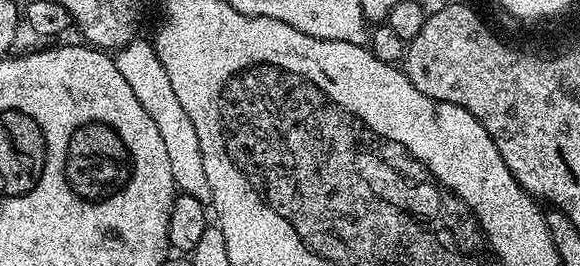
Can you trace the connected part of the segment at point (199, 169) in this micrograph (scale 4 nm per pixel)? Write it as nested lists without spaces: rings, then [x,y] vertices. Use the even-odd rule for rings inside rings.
[[[138,36],[121,50],[115,51],[114,57],[118,72],[122,72],[126,84],[130,84],[134,96],[138,96],[138,104],[146,108],[150,120],[154,120],[158,133],[162,135],[166,157],[170,160],[170,176],[174,176],[177,191],[186,196],[194,196],[194,200],[199,200],[205,208],[211,207],[212,193],[206,177],[206,167],[202,164],[198,131],[194,129],[194,120],[190,120],[190,116],[186,116],[186,111],[182,109],[182,103],[170,84],[170,76],[166,76],[166,68],[162,68],[162,60],[158,60],[155,45],[149,39],[147,42],[144,36]]]

